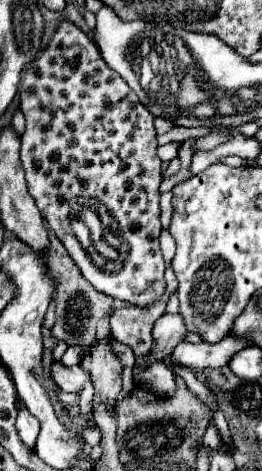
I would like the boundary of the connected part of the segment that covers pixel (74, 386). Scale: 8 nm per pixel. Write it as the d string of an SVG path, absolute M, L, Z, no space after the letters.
M53 362L51 366L51 376L55 378L57 386L63 390L63 392L71 392L71 394L79 394L83 388L85 388L85 382L91 378L89 372L85 372L81 366L73 366L73 368L67 368L63 366L61 362Z

